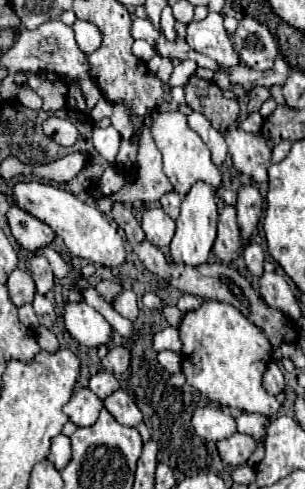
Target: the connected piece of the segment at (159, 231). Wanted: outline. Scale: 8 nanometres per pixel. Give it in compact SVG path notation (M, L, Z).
M161 207L147 209L143 213L141 227L145 231L145 237L157 247L169 247L175 235L175 221Z

